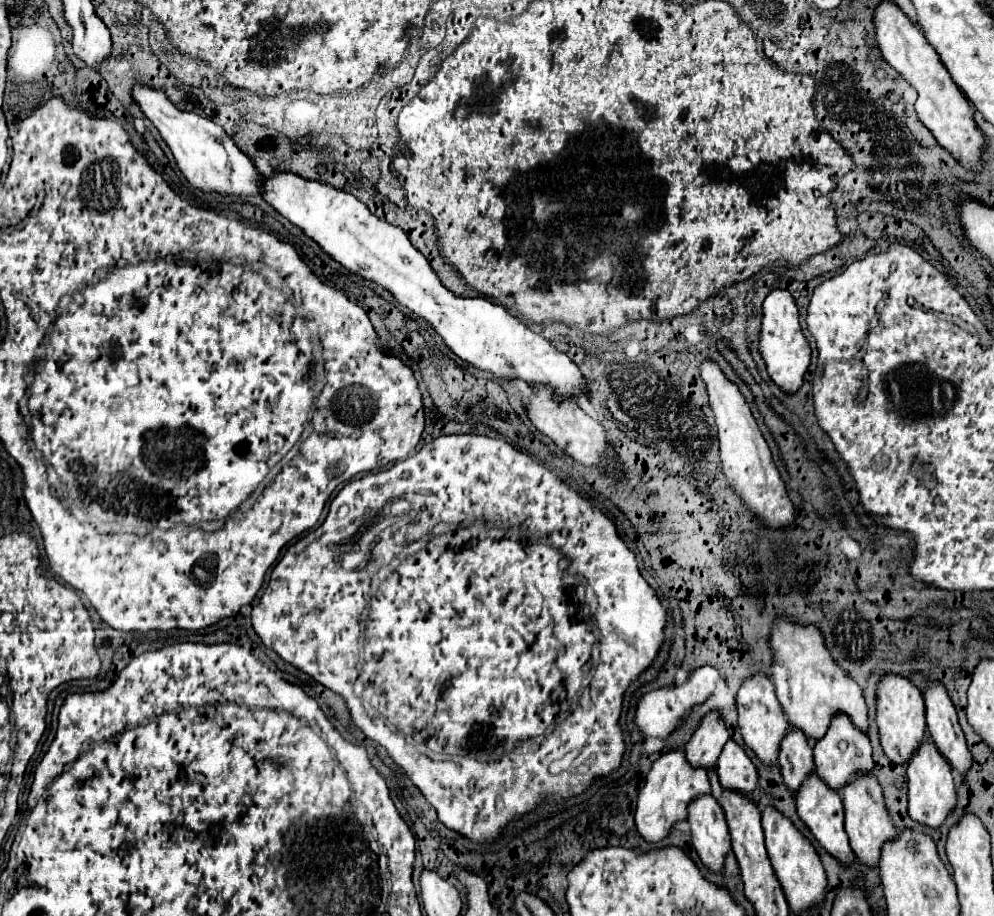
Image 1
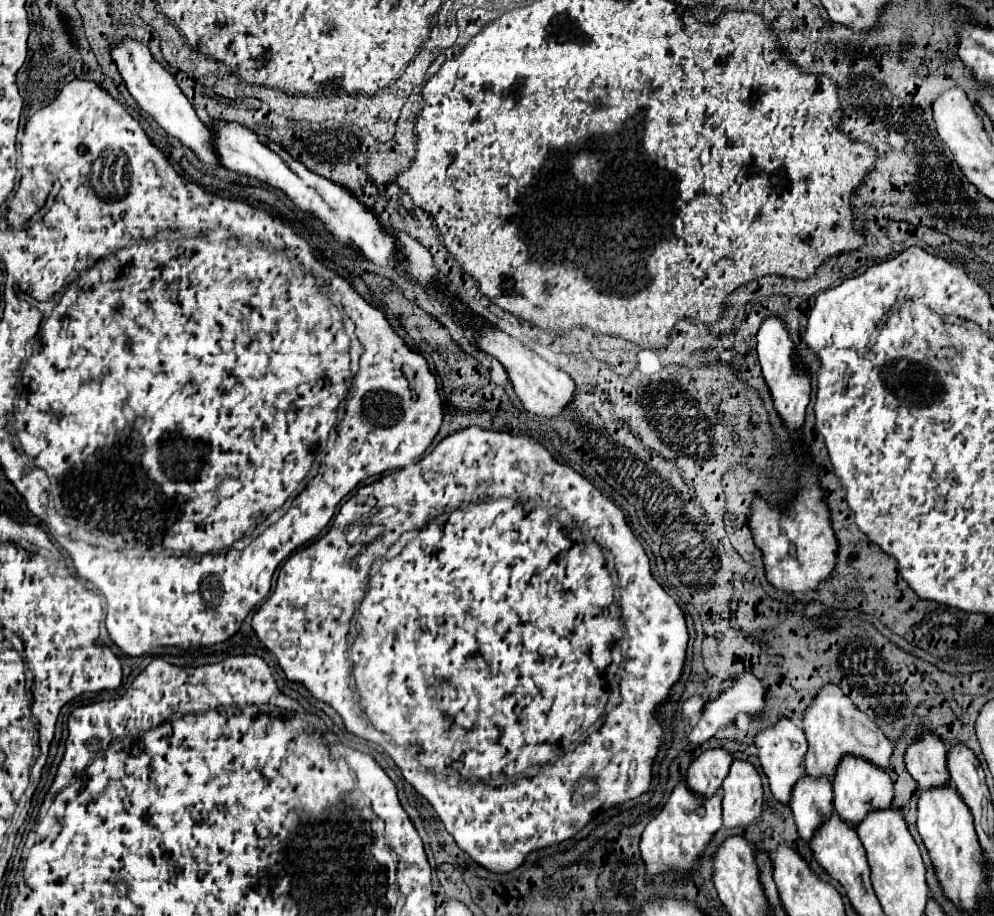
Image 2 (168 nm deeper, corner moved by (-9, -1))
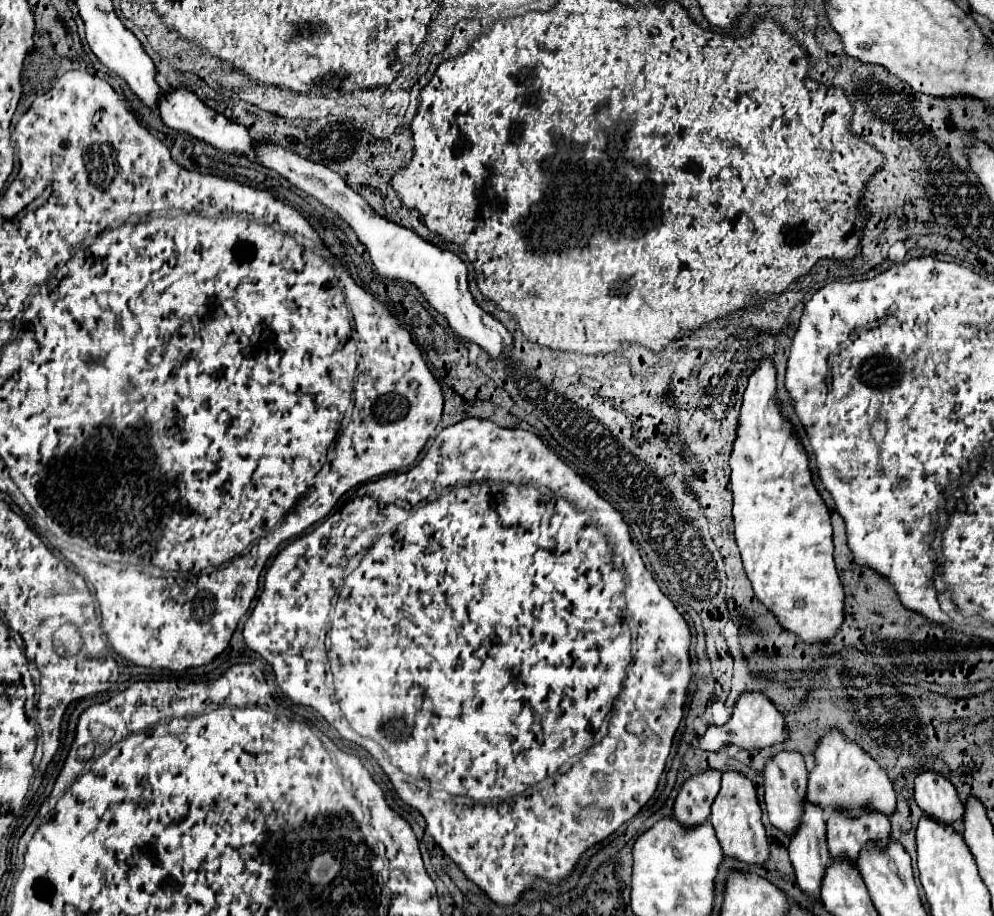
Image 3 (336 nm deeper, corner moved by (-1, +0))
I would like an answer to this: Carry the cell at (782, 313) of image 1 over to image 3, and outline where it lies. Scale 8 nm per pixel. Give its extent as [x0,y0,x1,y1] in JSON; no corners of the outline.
[731,356,843,642]

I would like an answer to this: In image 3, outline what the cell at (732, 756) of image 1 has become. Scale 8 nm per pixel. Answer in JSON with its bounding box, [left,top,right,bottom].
[711,770,767,864]

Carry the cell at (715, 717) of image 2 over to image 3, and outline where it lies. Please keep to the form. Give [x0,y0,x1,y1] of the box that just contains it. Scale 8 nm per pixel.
[699,692,785,750]

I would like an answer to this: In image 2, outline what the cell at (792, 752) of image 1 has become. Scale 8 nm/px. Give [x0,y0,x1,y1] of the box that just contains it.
[789,777,833,843]

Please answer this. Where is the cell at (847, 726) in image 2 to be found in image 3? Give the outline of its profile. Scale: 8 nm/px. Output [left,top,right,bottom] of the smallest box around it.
[807,728,895,814]

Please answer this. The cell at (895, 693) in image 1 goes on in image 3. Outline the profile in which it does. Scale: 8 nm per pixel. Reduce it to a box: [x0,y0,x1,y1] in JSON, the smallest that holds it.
[915,770,963,824]

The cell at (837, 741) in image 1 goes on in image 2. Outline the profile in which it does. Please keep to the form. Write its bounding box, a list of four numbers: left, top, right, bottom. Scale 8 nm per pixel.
[833,757,893,827]

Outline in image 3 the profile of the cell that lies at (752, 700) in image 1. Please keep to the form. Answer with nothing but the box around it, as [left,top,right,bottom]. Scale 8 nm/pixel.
[763,750,807,834]

